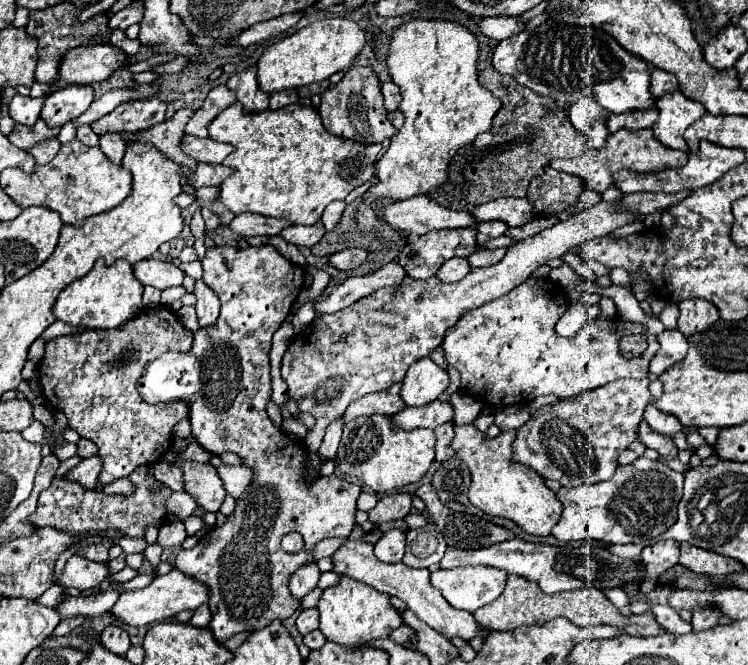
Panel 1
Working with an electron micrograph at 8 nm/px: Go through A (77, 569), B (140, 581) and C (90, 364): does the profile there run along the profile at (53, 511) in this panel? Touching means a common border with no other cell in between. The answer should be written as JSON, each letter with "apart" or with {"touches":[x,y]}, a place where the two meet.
{"A":"apart","B":"apart","C":{"touches":[139,468]}}

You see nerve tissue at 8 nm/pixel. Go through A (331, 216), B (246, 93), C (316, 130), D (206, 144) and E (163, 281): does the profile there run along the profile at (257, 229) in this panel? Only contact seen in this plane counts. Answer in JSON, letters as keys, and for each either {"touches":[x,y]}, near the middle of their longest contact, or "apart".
{"A":"apart","B":"apart","C":{"touches":[266,216]},"D":"apart","E":"apart"}

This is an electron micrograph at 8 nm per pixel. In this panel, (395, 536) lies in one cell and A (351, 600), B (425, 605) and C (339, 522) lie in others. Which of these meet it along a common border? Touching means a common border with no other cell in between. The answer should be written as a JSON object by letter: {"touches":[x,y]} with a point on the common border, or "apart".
{"A":"apart","B":{"touches":[381,560]},"C":"apart"}

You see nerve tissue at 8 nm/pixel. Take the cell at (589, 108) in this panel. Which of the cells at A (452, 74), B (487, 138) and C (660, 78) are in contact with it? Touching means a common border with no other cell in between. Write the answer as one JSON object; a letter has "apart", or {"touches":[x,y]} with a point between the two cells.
{"A":"apart","B":{"touches":[576,129]},"C":"apart"}

